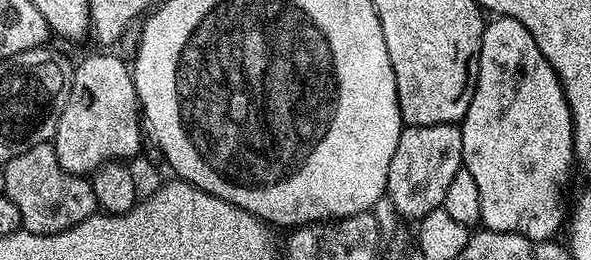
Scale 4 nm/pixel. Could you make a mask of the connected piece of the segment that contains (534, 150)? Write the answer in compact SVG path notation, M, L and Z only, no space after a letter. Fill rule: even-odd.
M495 17L484 26L475 92L461 130L463 167L473 173L477 193L481 193L482 226L488 231L508 231L530 239L550 240L554 236L551 234L565 223L563 194L575 163L573 121L553 65L545 61L541 49L537 49L537 41L533 41L533 33L529 33L521 21Z

